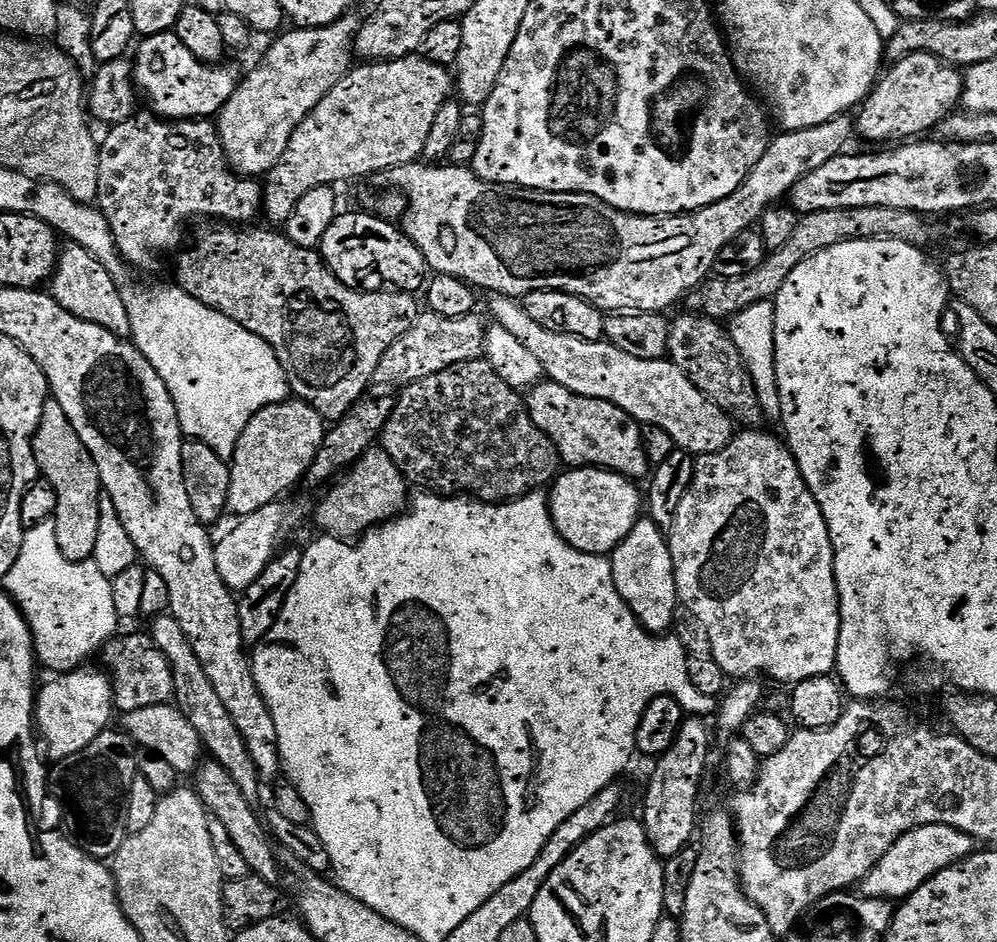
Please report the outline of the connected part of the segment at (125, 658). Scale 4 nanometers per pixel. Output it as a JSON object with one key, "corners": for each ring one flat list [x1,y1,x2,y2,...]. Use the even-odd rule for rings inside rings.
{"corners":[[151,635,144,636,128,636,125,640,121,638,113,638,104,645,102,649,102,657,106,663,112,667,110,671,110,679,114,689,114,704,121,713,133,712,134,710,142,710,146,706,158,706,159,704,169,703,175,697,175,678,172,673,170,662,167,660,166,654,162,652,152,640]]}

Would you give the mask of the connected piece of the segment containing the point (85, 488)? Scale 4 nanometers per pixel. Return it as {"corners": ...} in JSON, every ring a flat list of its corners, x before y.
{"corners":[[50,398,44,404,43,416,39,420,39,429,33,440,36,464,41,475,56,492,56,514,54,517,55,537,59,549,68,561,86,561,91,559,98,540,100,526,100,501,102,489,97,463,86,450,78,432,66,418,61,404]]}

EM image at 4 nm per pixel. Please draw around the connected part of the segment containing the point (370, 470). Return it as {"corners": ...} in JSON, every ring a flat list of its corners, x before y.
{"corners":[[373,446,365,456,361,456,339,484,338,490,317,510,316,524,323,535,334,536,345,542,359,538,371,532,373,528,387,524,389,520,395,520,405,511,410,500,410,485,404,479,402,470,398,470,390,454,386,454,380,446]]}

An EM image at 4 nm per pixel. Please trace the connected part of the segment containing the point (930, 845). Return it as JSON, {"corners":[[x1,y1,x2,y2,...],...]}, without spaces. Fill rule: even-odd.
{"corners":[[927,824,906,833,894,846,890,846,881,860,876,863,874,870,862,881,863,895,873,900,903,902,908,899,918,886,922,886,934,874,946,870,950,866,960,864,977,851,977,841,970,834,945,824]]}

